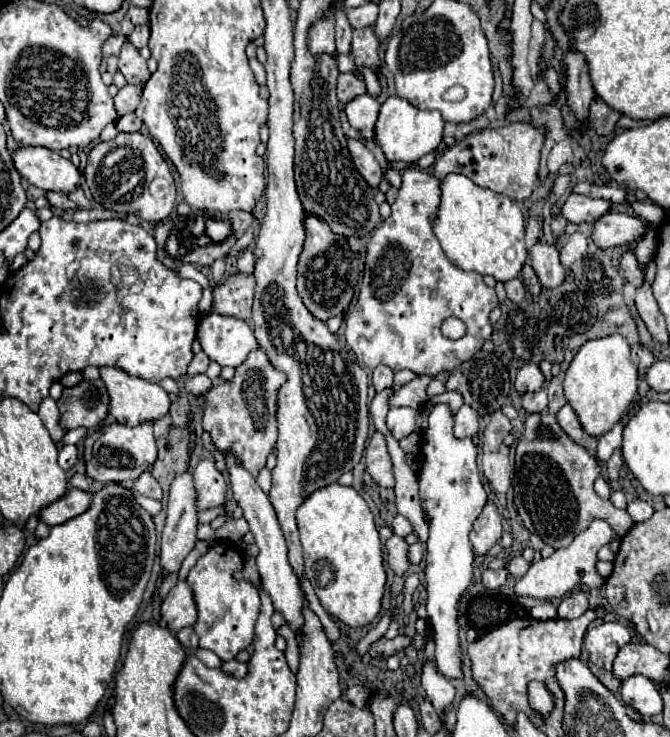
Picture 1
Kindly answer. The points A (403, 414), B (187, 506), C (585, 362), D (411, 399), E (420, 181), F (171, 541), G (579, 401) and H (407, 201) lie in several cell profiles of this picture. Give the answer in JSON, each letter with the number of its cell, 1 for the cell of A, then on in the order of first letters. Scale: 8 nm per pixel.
{"A":1,"B":2,"C":3,"D":4,"E":5,"F":2,"G":3,"H":5}

